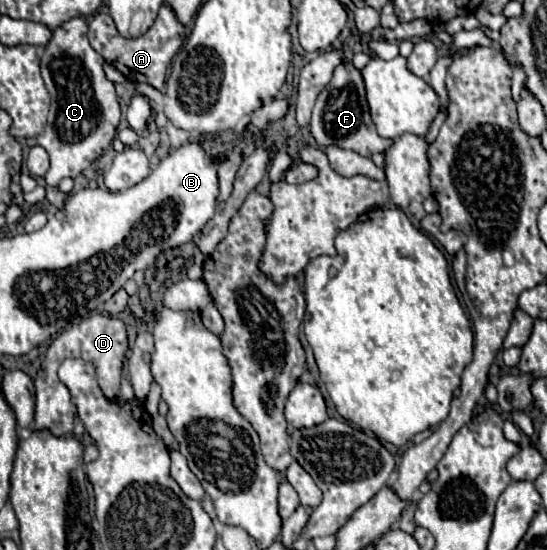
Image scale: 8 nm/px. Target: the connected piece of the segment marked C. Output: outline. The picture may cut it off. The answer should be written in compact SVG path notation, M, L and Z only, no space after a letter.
M75 17L53 31L49 45L41 55L41 75L51 93L51 109L43 135L29 139L29 145L41 145L51 159L45 183L57 187L63 177L75 179L97 161L113 143L121 119L121 105L115 85L105 77L105 59L87 41L87 23Z

